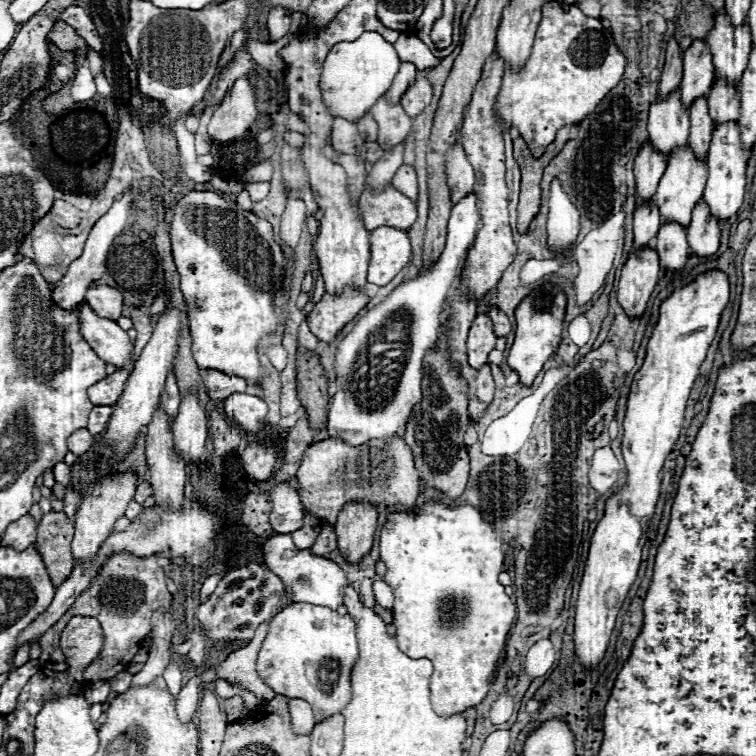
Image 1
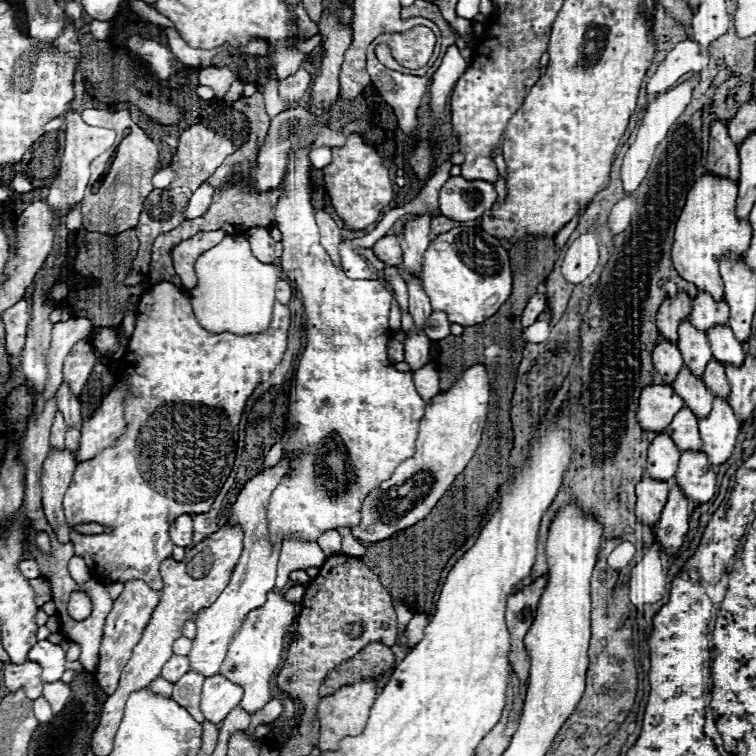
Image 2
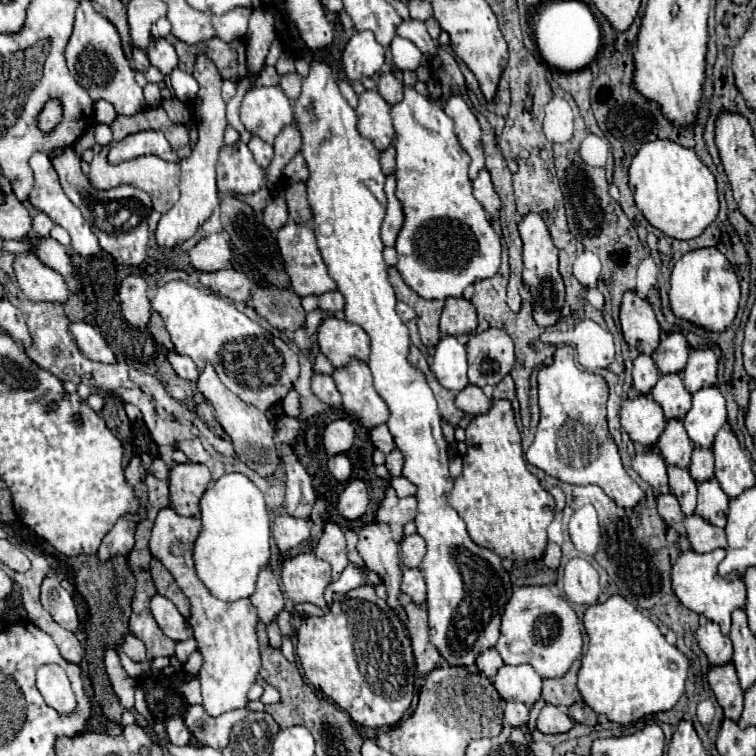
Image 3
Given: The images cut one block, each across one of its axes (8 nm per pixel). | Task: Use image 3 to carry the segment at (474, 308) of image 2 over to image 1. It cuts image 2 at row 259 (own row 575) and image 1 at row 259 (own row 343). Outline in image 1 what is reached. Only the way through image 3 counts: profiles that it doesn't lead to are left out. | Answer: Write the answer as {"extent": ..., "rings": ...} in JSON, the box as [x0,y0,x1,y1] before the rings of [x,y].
{"extent":[368,226,410,286],"rings":[[[380,226],[370,232],[370,270],[368,282],[386,286],[410,262],[410,240],[404,230]]]}

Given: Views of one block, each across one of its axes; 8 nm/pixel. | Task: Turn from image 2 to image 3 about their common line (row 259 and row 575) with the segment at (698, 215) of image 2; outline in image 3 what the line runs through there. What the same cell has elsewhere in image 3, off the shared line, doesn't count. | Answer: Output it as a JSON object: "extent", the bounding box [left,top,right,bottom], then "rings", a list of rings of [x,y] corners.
{"extent":[672,548,746,632],"rings":[[[716,548],[714,552],[698,554],[694,550],[684,550],[672,564],[672,590],[678,596],[678,600],[692,612],[704,614],[708,620],[720,624],[722,632],[730,632],[730,614],[736,608],[744,608],[746,604],[746,586],[742,578],[736,580],[724,580],[718,574],[718,564],[722,562],[726,550]]]}

